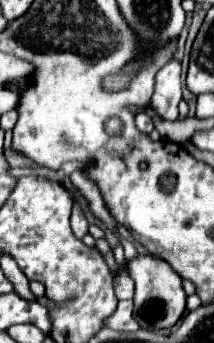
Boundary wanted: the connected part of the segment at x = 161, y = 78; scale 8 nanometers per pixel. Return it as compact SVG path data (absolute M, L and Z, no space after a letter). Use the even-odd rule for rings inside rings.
M172 58L156 74L152 108L166 120L178 120L178 102L182 100L182 82L180 82L180 60Z

